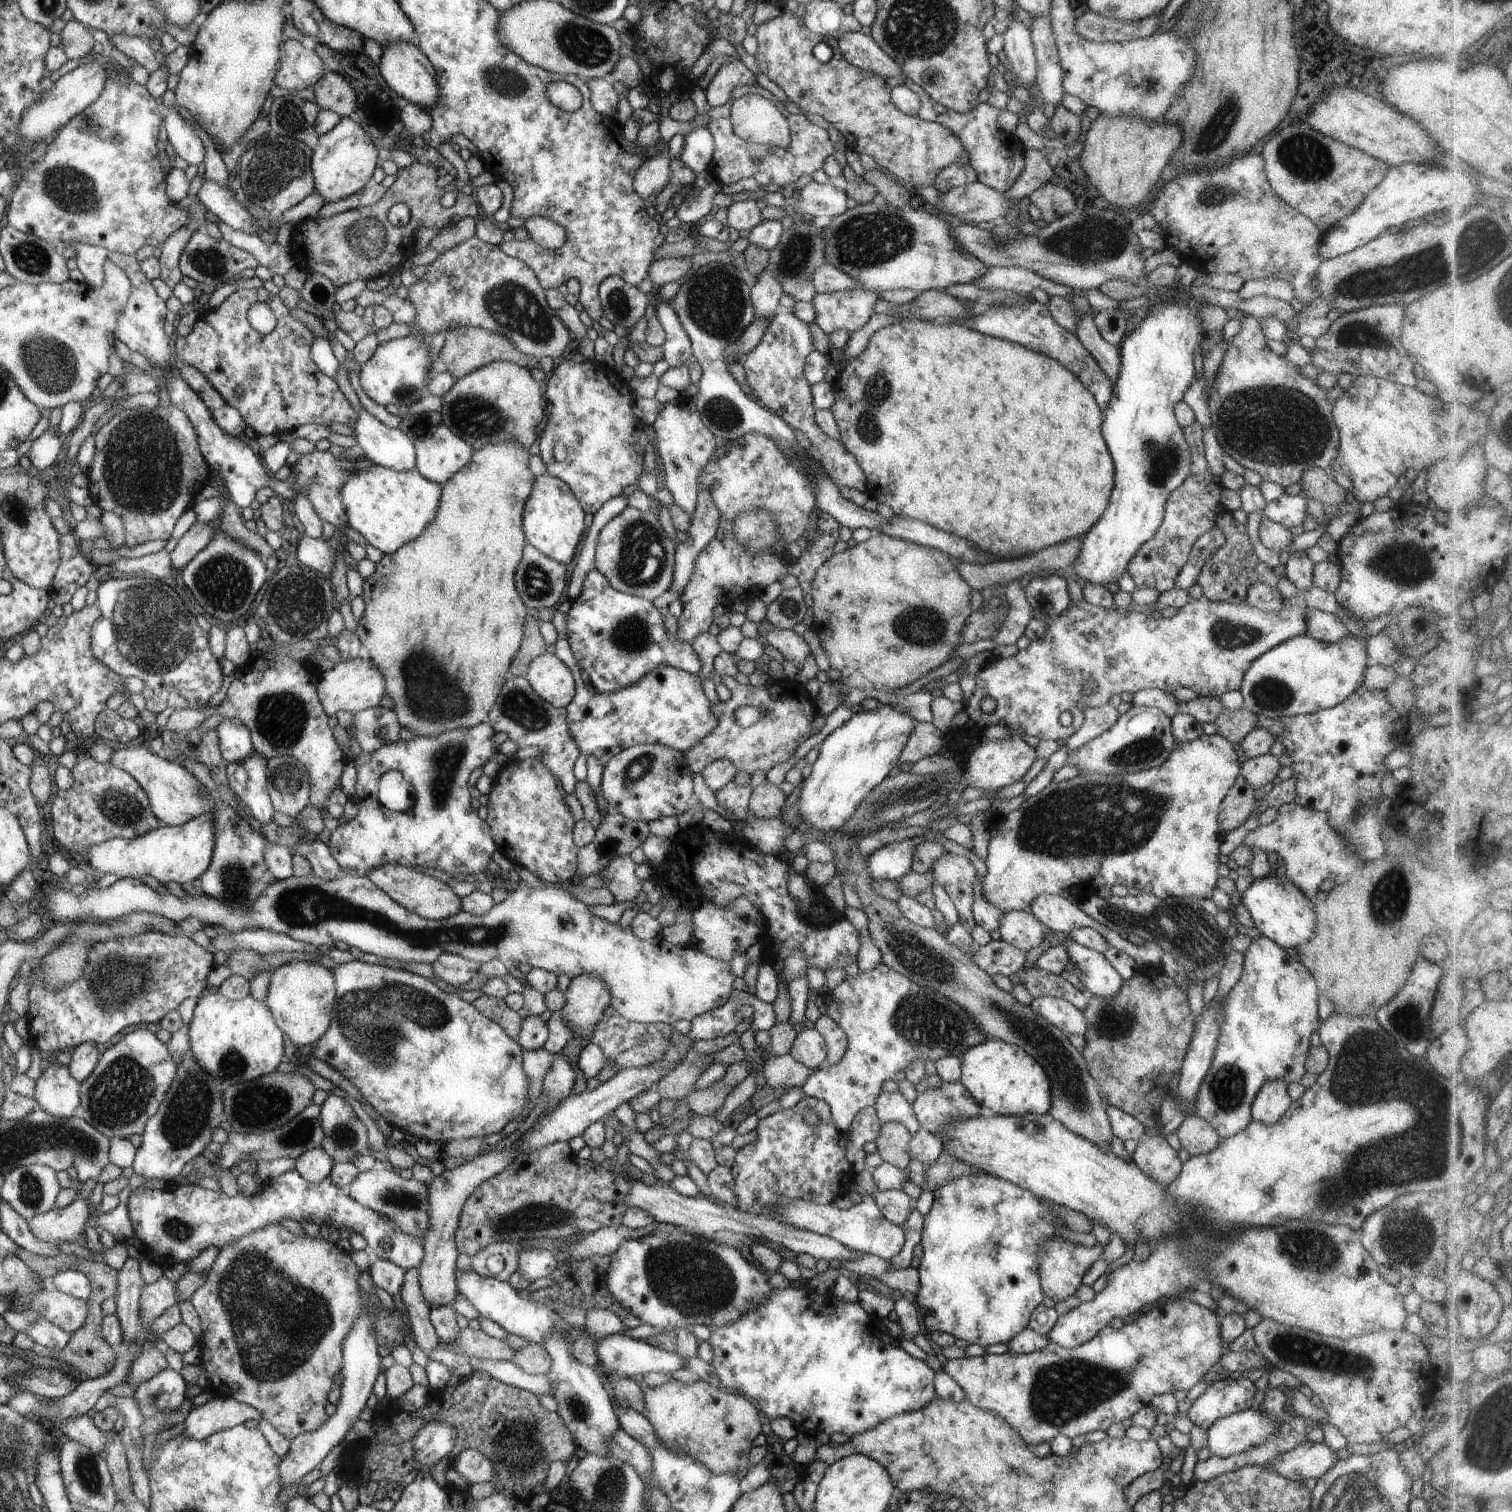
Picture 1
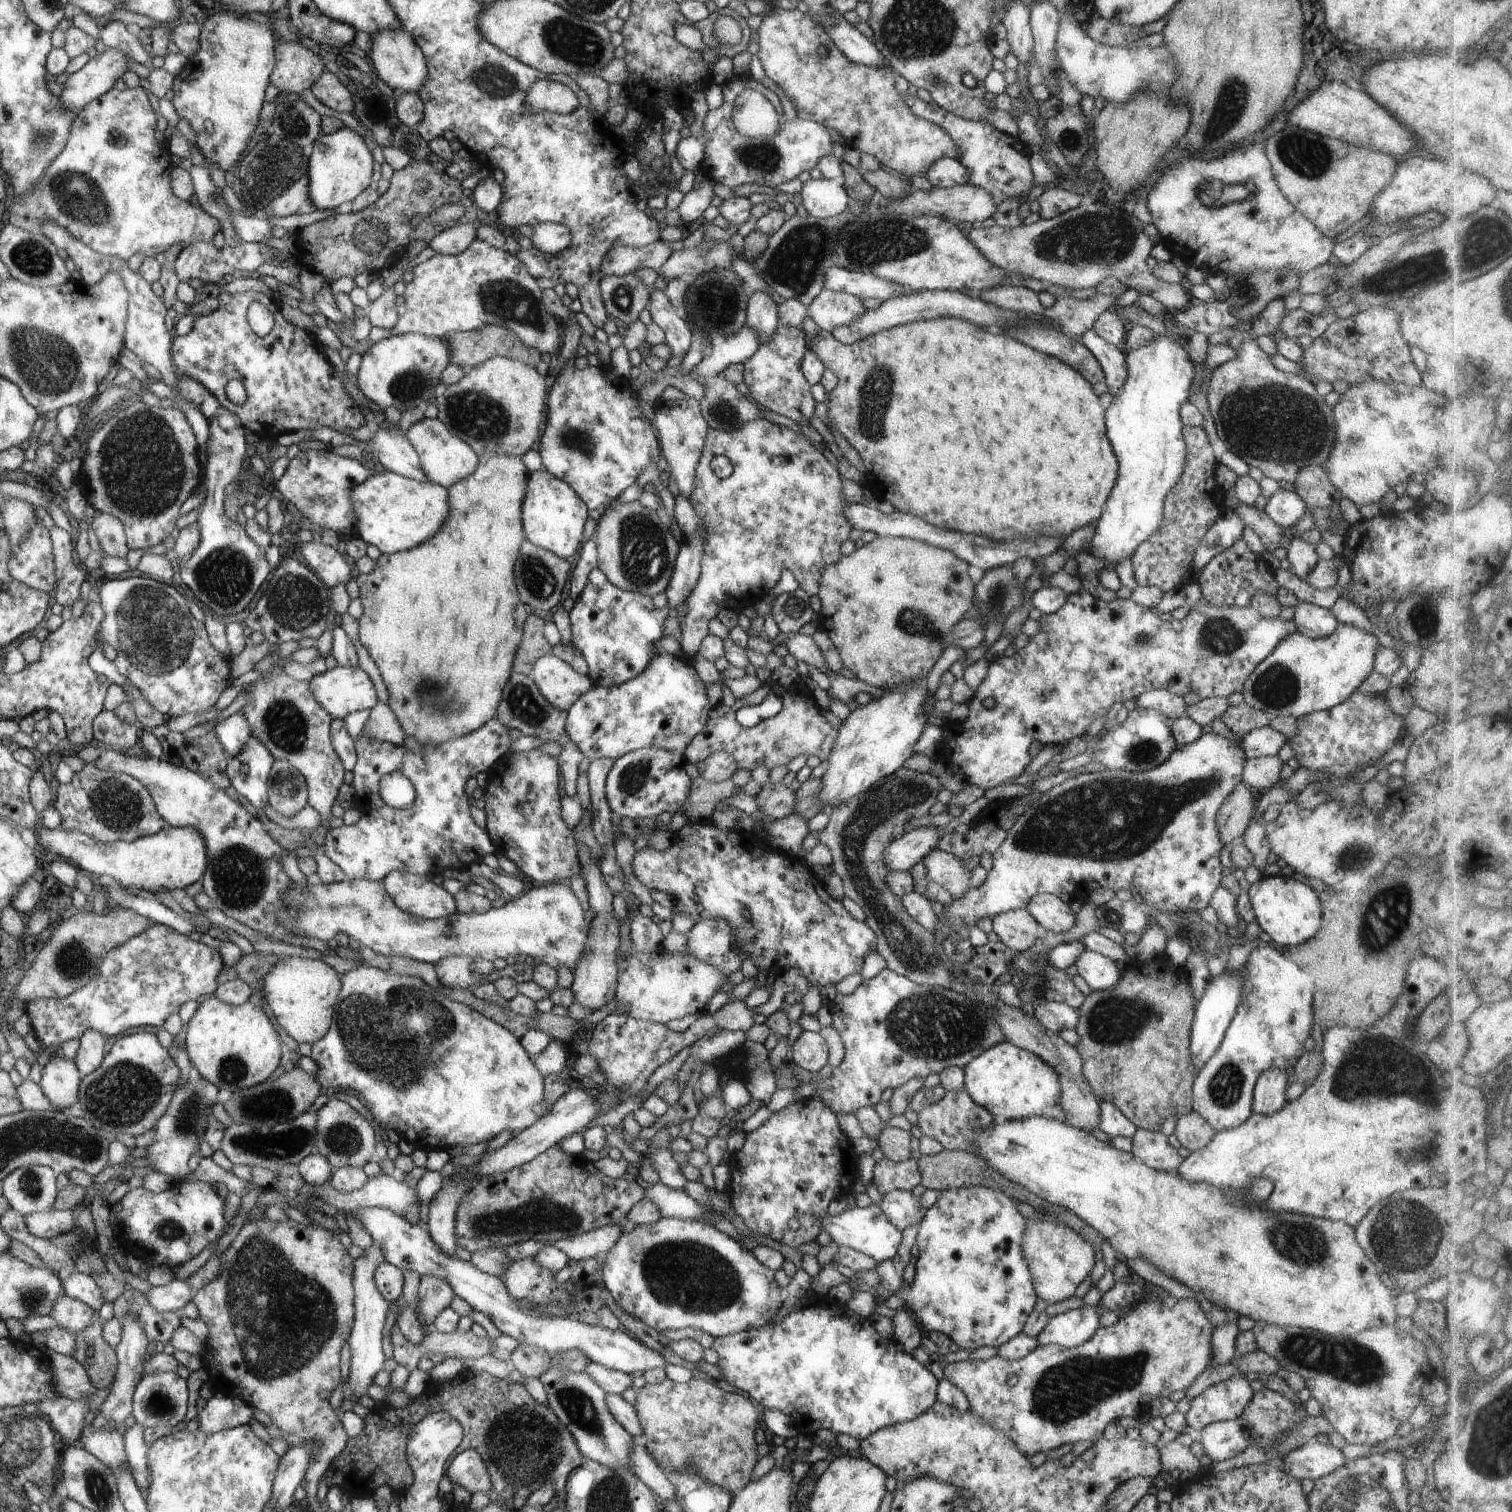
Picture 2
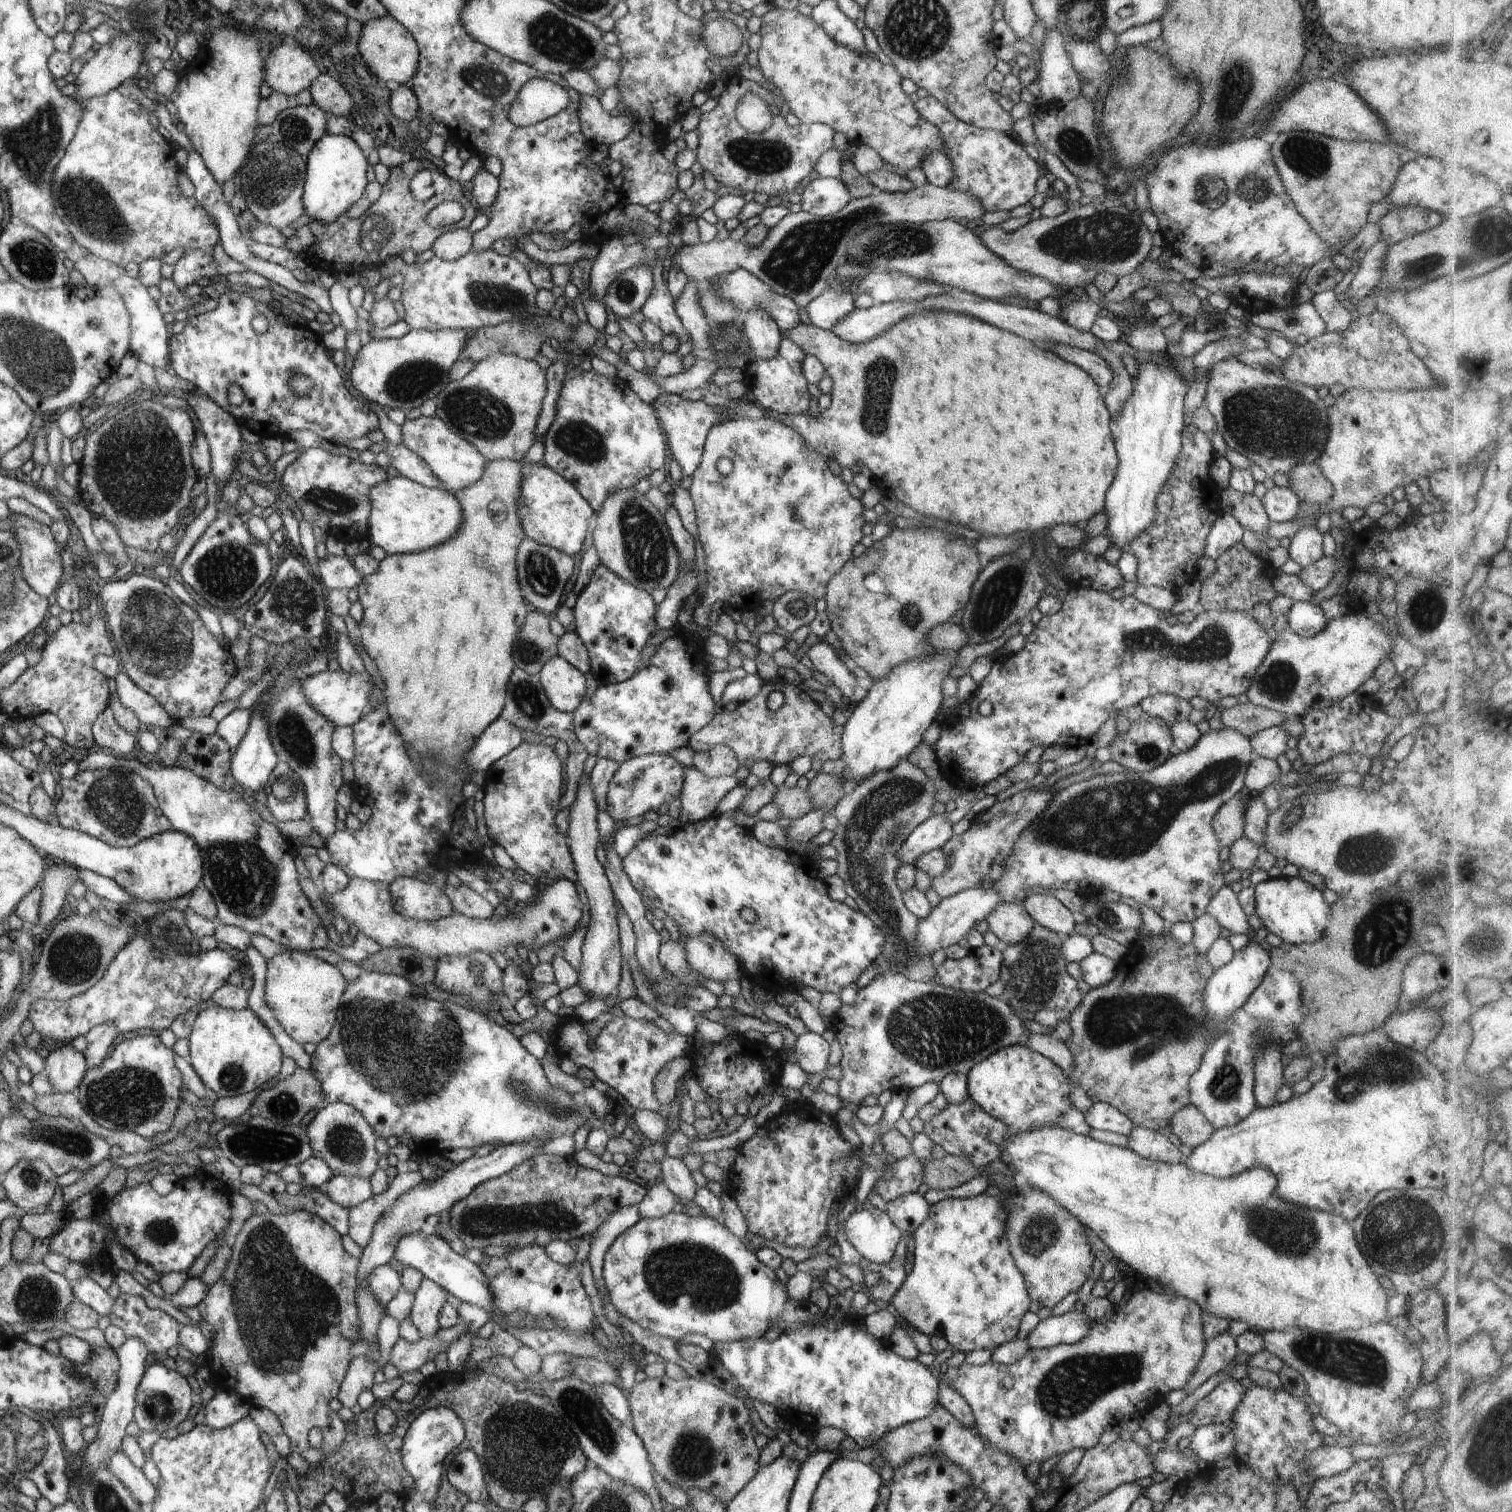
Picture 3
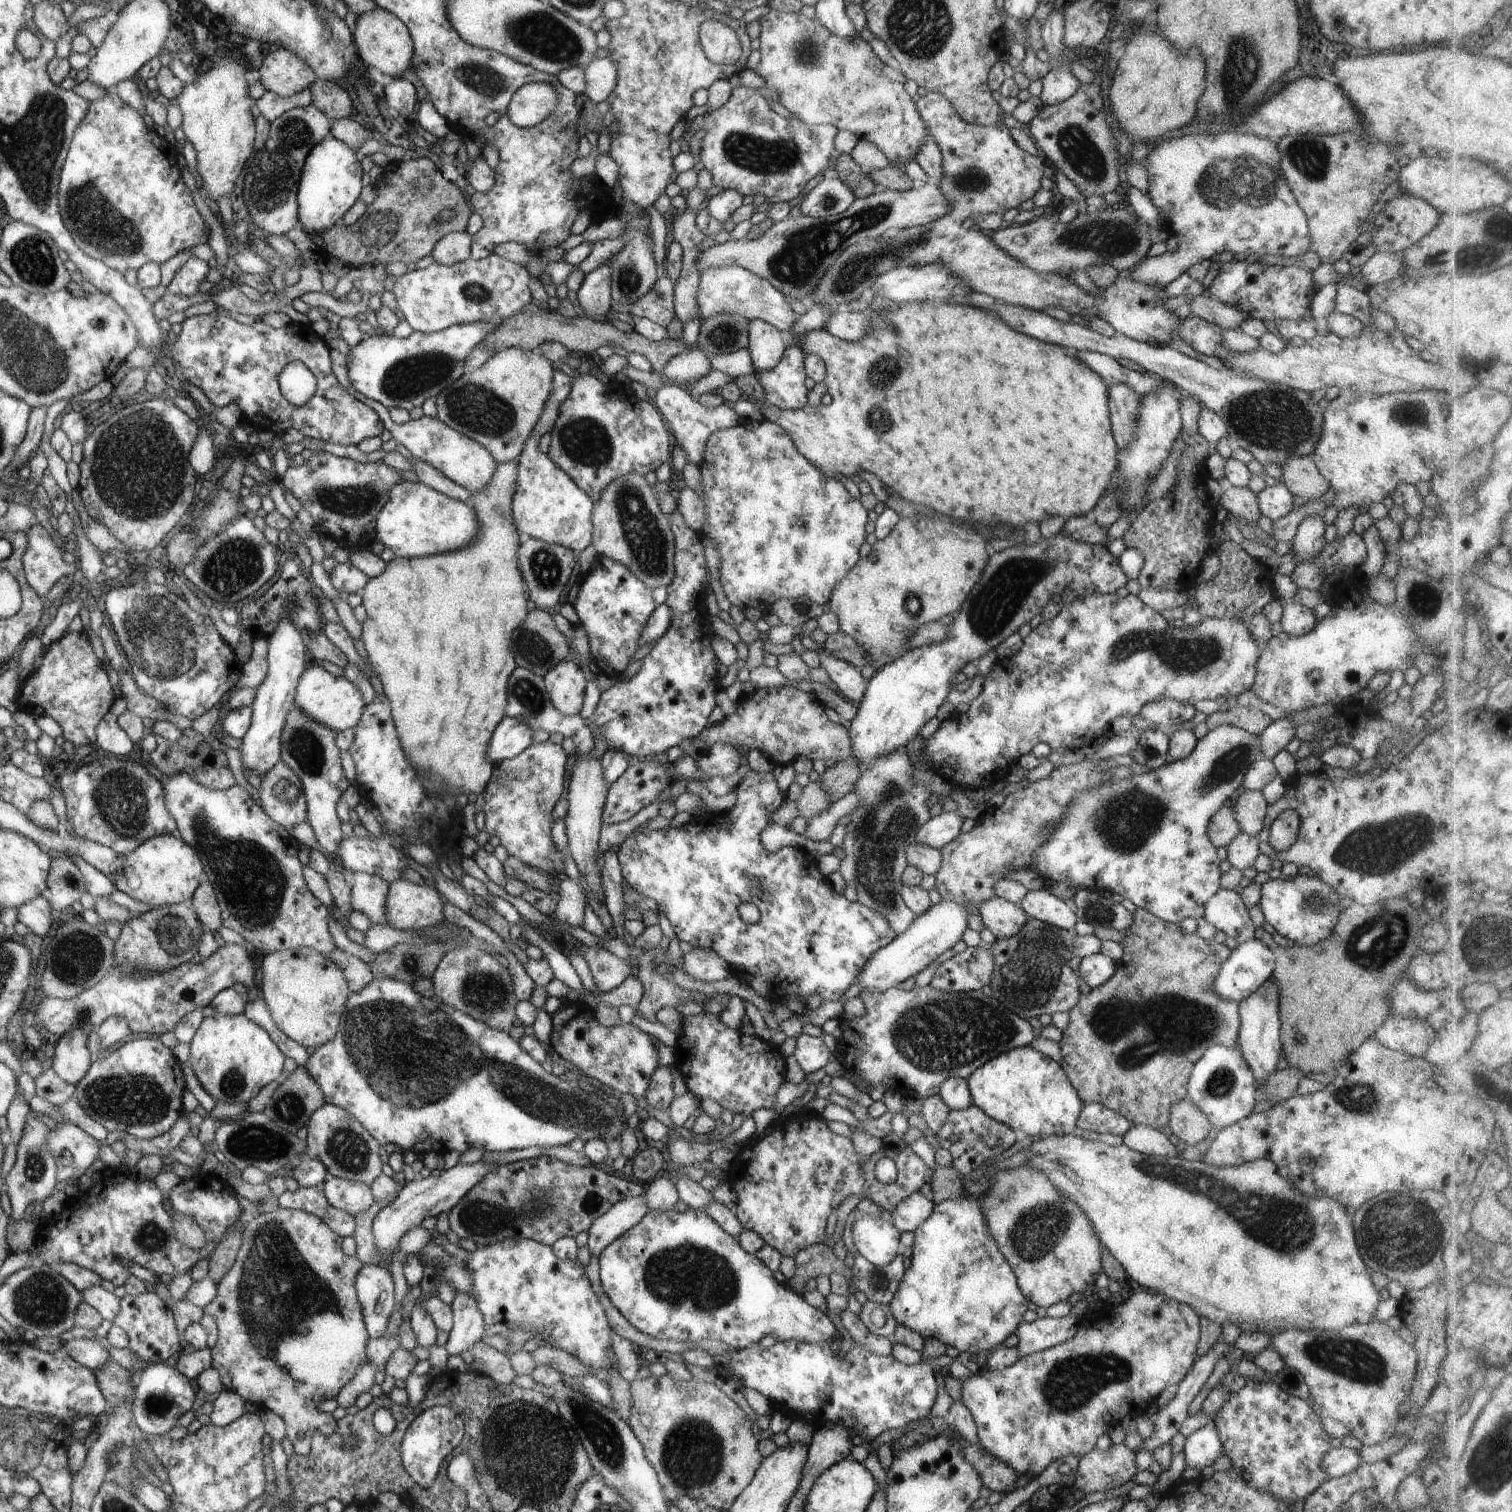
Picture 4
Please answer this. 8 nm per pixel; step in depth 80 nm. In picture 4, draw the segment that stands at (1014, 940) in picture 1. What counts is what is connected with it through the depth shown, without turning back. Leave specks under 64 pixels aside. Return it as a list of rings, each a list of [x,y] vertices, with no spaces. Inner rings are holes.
[[[996,896],[982,903],[979,916],[984,927],[998,940],[1012,938],[1030,920],[1019,903],[1014,904]]]

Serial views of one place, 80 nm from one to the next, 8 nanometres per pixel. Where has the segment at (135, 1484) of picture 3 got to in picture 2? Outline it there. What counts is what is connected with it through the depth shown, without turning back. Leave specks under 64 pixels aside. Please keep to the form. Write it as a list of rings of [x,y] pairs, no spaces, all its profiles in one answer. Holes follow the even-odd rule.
[[[84,1424],[78,1444],[111,1470],[128,1468],[123,1434],[118,1430],[107,1432],[104,1429],[94,1429],[92,1424]]]

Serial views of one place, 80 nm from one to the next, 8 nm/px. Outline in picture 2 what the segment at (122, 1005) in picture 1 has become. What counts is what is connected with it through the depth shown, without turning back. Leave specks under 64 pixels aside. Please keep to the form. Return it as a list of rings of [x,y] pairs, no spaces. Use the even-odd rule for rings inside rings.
[[[151,925],[148,930],[130,938],[121,946],[112,948],[104,954],[98,974],[82,988],[74,990],[65,998],[36,998],[26,1004],[25,1013],[32,1021],[32,1031],[37,1036],[42,1049],[58,1051],[64,1042],[80,1039],[90,1030],[98,1030],[102,1036],[109,1038],[122,1034],[130,1028],[152,1026],[162,1029],[168,1016],[178,1014],[180,1006],[188,1000],[212,994],[218,989],[218,974],[224,968],[222,956],[218,949],[194,942],[188,935],[182,935],[165,925]]]

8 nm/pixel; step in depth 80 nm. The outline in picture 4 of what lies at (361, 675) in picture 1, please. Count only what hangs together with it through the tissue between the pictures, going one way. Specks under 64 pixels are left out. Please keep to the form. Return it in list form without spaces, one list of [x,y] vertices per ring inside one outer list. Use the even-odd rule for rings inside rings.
[[[310,664],[302,674],[294,703],[298,710],[302,708],[306,716],[316,720],[318,724],[338,730],[338,733],[357,726],[364,716],[366,706],[365,696],[352,682],[349,682],[344,675],[340,677],[334,670],[324,670],[318,664]]]

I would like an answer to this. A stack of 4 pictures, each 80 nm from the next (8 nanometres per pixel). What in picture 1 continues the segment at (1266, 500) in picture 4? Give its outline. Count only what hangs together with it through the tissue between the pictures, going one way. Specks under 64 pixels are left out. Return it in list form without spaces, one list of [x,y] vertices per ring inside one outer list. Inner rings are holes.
[[[1283,493],[1279,498],[1269,501],[1263,508],[1263,517],[1282,524],[1287,529],[1300,526],[1307,516],[1306,497]]]

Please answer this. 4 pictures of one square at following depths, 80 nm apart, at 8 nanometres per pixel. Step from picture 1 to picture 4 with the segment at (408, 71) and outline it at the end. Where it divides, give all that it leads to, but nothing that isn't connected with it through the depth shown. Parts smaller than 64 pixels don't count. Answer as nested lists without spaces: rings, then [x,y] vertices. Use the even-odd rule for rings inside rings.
[[[378,7],[372,12],[362,14],[358,17],[352,34],[356,53],[366,67],[376,68],[380,73],[392,78],[402,78],[404,72],[412,68],[412,56],[415,51],[409,28],[388,10]]]

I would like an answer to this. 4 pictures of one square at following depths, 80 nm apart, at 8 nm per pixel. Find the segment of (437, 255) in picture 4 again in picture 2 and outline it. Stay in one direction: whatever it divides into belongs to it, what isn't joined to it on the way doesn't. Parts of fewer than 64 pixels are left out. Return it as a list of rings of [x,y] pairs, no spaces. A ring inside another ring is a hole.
[[[458,222],[455,226],[446,228],[437,236],[432,237],[428,245],[436,254],[456,256],[467,250],[474,238],[477,238],[474,224]]]

